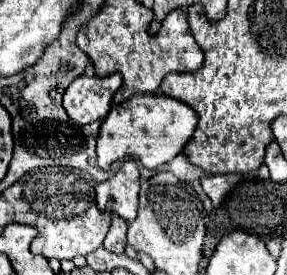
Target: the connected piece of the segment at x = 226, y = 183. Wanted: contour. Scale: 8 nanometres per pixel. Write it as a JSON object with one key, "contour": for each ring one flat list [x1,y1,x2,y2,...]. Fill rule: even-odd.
{"contour":[[216,174,216,176,204,176,202,178,202,188,206,196,212,200,212,204,218,208,226,194,242,180,240,174]]}

